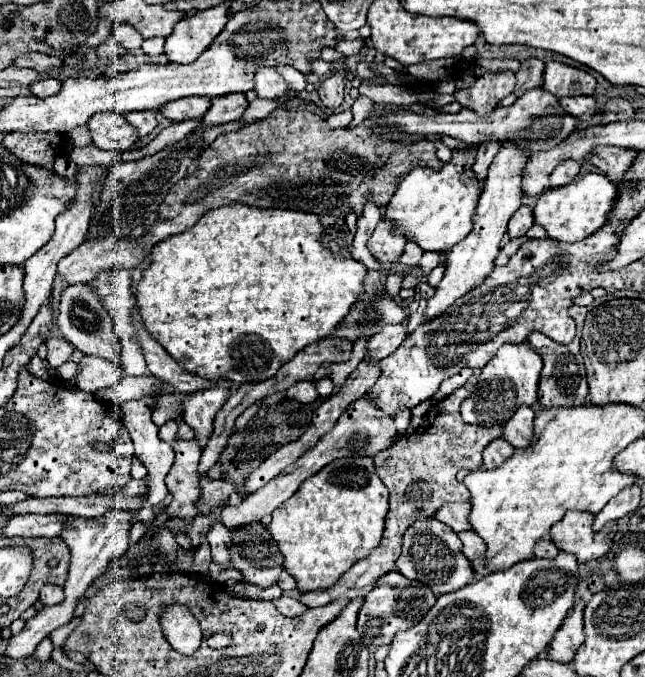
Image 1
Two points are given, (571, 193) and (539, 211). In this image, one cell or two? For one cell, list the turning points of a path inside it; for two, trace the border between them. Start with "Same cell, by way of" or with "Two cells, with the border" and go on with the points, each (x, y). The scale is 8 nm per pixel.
Same cell, by way of (553, 202)

